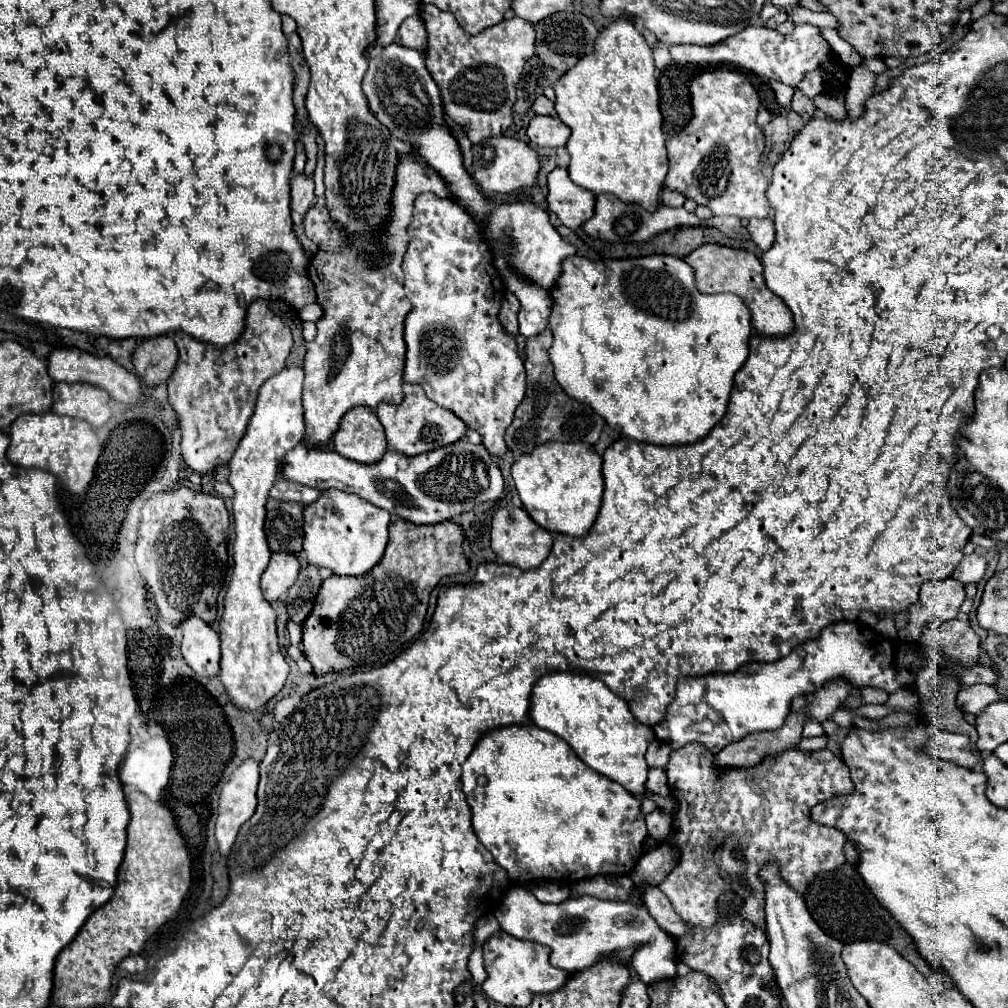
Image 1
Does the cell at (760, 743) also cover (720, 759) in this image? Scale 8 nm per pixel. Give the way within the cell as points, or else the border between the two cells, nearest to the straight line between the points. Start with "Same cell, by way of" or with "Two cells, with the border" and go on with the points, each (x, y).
Same cell, by way of (740, 747)

